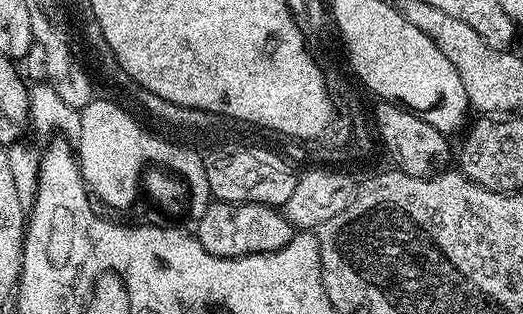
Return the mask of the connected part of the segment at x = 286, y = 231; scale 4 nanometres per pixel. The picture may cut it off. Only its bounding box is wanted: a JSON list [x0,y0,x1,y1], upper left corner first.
[194,200,297,258]

